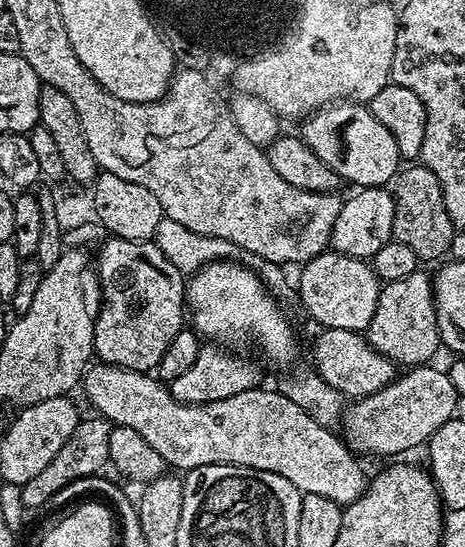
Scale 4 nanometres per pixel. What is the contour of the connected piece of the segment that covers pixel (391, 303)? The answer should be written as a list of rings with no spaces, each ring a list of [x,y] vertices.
[[[420,268],[412,272],[412,276],[404,276],[404,280],[392,280],[382,286],[378,297],[376,316],[372,316],[372,324],[364,332],[370,346],[376,348],[384,356],[388,356],[399,367],[413,368],[431,361],[430,358],[440,350],[438,341],[438,325],[436,324],[436,308],[434,307],[434,283],[431,275],[425,274],[425,269]]]

